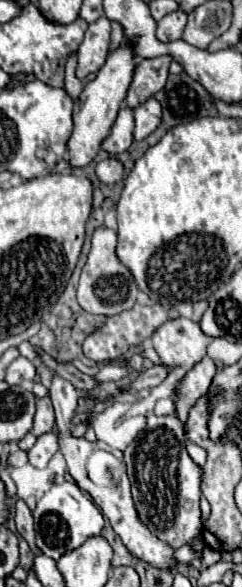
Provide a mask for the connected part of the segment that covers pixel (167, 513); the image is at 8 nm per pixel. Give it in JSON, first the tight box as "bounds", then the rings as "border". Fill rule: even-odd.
{"bounds":[123,415,201,547],"border":[[[147,415],[147,427],[141,431],[123,451],[125,463],[127,463],[127,475],[131,479],[131,495],[135,501],[135,509],[139,513],[139,519],[143,519],[143,525],[163,543],[171,543],[171,547],[183,547],[187,545],[201,529],[201,511],[199,511],[199,499],[201,499],[201,467],[189,457],[185,447],[185,433],[183,425],[177,419],[177,415]]]}

